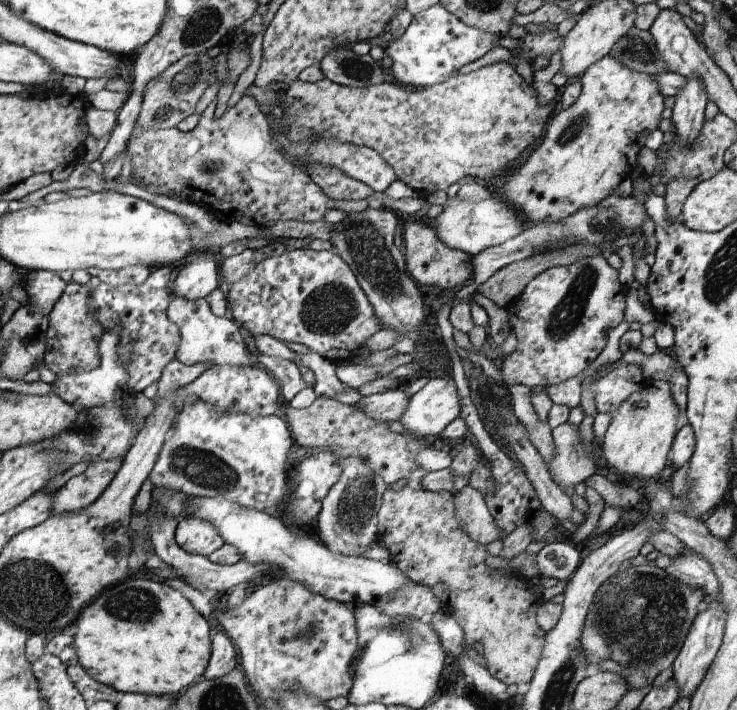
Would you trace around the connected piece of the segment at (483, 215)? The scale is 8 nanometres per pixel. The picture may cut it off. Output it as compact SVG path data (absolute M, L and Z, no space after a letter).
M456 182L448 187L448 200L452 204L445 204L444 209L434 220L434 228L440 240L456 250L464 250L468 254L483 253L484 250L500 246L504 242L508 242L511 238L522 234L522 222L516 218L516 214L510 210L508 206L500 200L494 200L494 196L482 200L482 202L470 202L467 200L456 200L454 197L459 192L461 185Z

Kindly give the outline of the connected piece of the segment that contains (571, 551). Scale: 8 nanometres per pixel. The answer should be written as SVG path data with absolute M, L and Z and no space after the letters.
M554 542L542 548L536 558L539 561L539 578L568 581L581 563L580 547L568 542Z

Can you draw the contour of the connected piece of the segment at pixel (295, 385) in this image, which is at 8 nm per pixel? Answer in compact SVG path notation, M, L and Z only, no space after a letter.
M262 353L257 358L257 361L280 381L282 396L288 402L303 388L313 388L315 385L303 381L301 371L297 368L296 363L286 362L286 360L282 360L281 358L269 357Z

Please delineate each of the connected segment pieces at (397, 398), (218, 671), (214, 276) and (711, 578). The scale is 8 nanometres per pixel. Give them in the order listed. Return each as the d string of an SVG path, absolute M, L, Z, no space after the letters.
M405 386L400 388L387 390L382 394L363 395L363 397L355 404L356 410L362 410L364 414L368 414L374 420L400 420L404 410L410 404L410 398L406 392Z
M216 625L214 633L215 636L212 637L212 658L208 662L207 670L203 675L206 680L220 678L228 672L232 672L236 668L236 662L238 662L238 658L234 658L236 648L228 640L226 632L219 625Z
M199 252L197 257L190 264L181 265L176 271L170 284L175 297L200 300L219 288L220 274L218 274L218 266L213 260L212 253Z
M688 551L684 556L672 560L672 563L665 569L672 574L680 583L688 584L695 589L704 590L703 604L716 600L720 590L720 583L706 560L699 552Z

